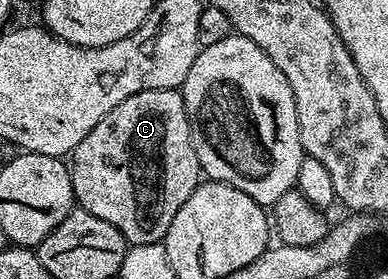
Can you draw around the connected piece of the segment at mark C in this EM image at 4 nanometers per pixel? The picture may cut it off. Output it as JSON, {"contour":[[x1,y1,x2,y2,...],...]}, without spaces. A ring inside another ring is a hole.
{"contour":[[146,90,121,100,121,104,109,111,97,128,71,151,69,169,75,200,82,209,93,216,101,216,101,220,109,220,132,247,162,242,169,232,169,224,173,224,173,216,181,212,181,204,193,196,201,181,182,93,179,90]]}

